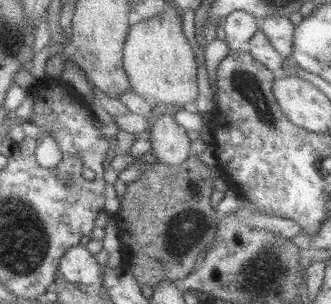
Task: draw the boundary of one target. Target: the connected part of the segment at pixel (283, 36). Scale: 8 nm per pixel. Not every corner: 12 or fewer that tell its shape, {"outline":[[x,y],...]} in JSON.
{"outline":[[265,16],[258,29],[284,58],[293,28],[285,16]]}

